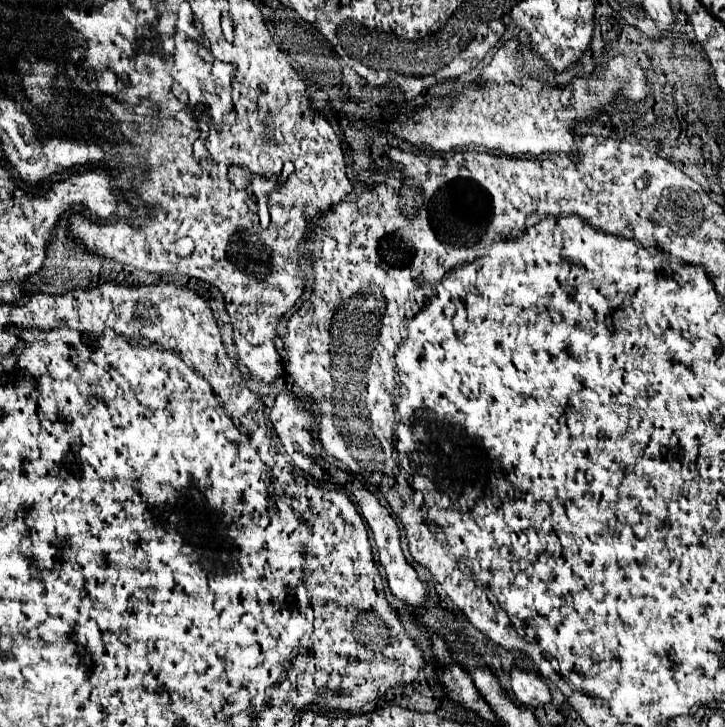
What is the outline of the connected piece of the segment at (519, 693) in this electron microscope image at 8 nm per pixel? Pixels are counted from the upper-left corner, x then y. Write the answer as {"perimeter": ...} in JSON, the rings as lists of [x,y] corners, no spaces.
{"perimeter":[[[514,665],[510,677],[512,677],[512,691],[522,705],[538,707],[550,701],[548,685],[542,681],[542,677],[536,671],[528,671]]]}

